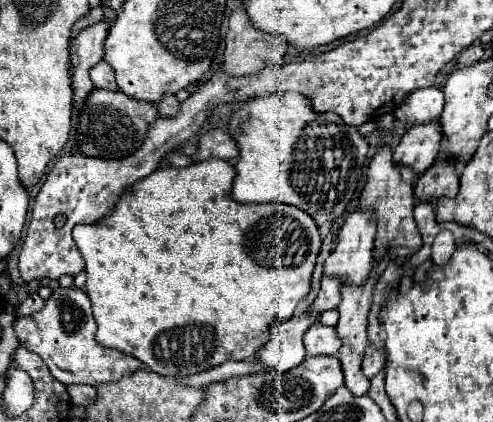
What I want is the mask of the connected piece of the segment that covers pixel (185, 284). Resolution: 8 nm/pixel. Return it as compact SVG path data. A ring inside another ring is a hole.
M212 158L204 162L194 162L188 168L158 168L150 176L146 176L142 182L134 184L110 216L100 220L98 224L80 224L74 228L74 242L86 262L86 294L92 302L94 318L98 324L96 342L104 348L120 350L124 354L130 354L144 362L146 368L160 376L188 376L198 374L208 368L214 368L226 360L246 360L252 358L264 342L270 338L270 328L278 320L286 320L294 314L296 304L310 292L310 278L312 270L316 266L316 256L320 252L320 230L314 224L312 218L308 218L306 212L294 208L294 206L282 206L282 204L238 204L232 200L230 190L234 182L234 166L226 160Z

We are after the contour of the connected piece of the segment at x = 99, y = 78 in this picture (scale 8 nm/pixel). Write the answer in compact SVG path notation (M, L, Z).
M98 62L92 70L90 70L90 78L94 82L96 88L104 88L104 90L118 90L116 80L114 80L114 70L108 62Z

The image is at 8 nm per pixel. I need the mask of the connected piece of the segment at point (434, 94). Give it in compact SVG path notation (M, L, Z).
M434 86L418 88L408 94L408 98L394 110L398 122L406 126L426 124L430 120L438 120L444 108L444 94Z

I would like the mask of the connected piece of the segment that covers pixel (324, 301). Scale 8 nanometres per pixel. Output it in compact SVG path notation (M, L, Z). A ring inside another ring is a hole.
M322 278L322 288L318 292L318 298L314 300L314 310L324 312L330 308L336 308L340 302L340 282L336 282L336 278Z

